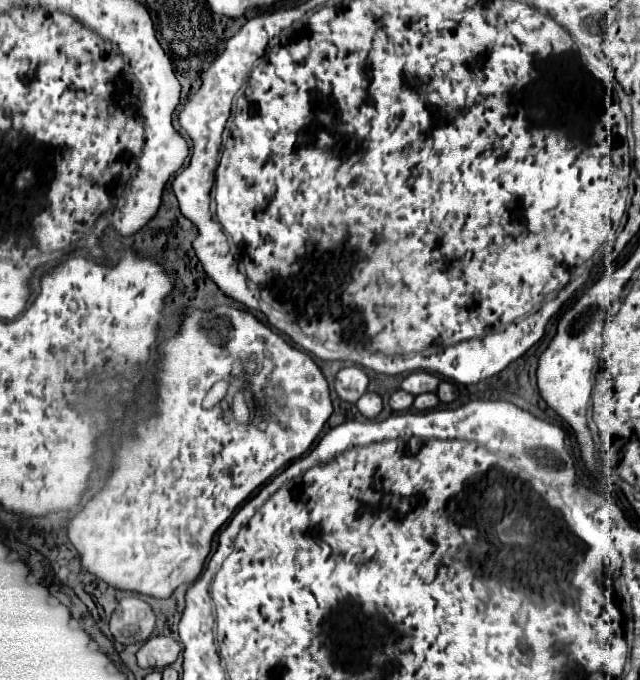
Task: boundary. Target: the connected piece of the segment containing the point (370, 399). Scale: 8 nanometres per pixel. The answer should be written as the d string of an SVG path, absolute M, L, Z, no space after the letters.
M367 392L357 400L357 408L365 418L375 418L383 410L383 400L375 392Z

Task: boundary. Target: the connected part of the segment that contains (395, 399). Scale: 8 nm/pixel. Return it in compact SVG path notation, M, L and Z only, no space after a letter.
M397 390L397 392L393 392L391 394L391 398L389 398L389 406L393 408L393 410L409 410L411 408L411 404L413 404L413 398L415 396L411 396L411 394L407 394L407 392L403 392L403 390Z

